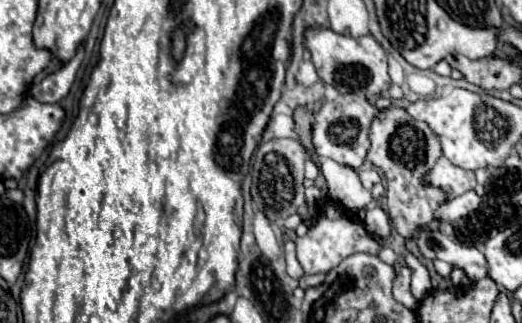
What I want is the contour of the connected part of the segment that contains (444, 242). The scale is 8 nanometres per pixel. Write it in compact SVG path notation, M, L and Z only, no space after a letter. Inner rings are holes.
M420 231L418 247L426 259L442 259L466 271L472 281L480 281L488 277L488 261L476 247L466 247L438 231Z

